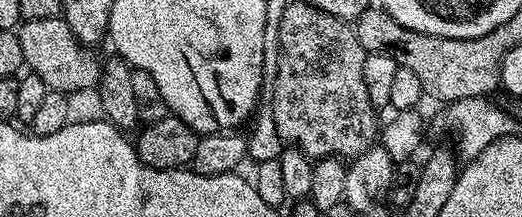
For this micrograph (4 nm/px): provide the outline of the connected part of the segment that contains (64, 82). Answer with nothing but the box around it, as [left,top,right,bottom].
[16,16,102,96]

